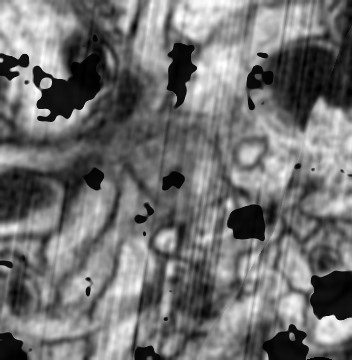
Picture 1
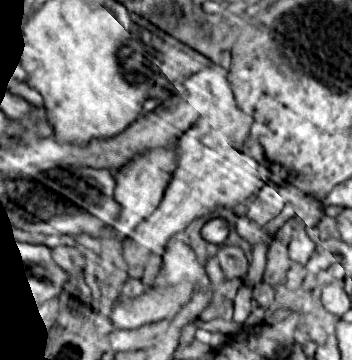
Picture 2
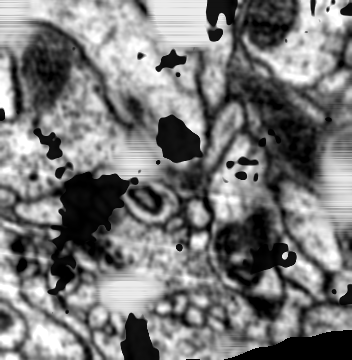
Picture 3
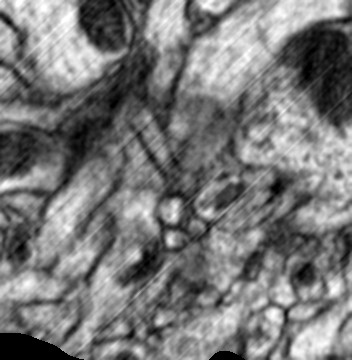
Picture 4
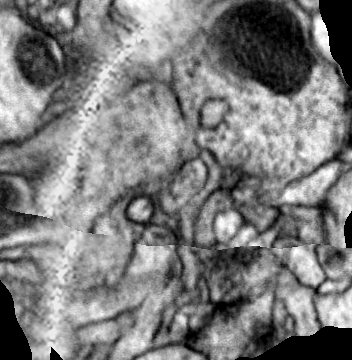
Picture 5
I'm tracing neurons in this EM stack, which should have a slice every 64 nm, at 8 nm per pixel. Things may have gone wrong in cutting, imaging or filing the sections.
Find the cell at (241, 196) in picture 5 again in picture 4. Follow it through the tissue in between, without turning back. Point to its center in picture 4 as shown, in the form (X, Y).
(286, 200)

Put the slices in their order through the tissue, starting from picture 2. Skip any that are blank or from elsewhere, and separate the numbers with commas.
2, 5, 1, 4, 3

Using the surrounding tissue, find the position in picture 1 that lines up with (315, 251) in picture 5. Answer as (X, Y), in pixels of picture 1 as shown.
(310, 257)

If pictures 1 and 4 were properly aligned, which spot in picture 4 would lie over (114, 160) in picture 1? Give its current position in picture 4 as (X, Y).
(124, 126)

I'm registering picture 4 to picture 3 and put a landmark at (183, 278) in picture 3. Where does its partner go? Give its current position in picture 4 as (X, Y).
(189, 277)

